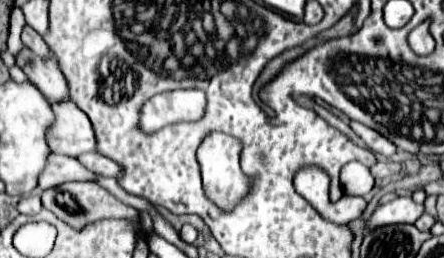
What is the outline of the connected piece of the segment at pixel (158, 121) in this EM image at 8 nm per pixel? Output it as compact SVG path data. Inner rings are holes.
M178 89L150 97L140 111L138 127L150 135L168 123L196 121L204 115L206 93L200 89Z

